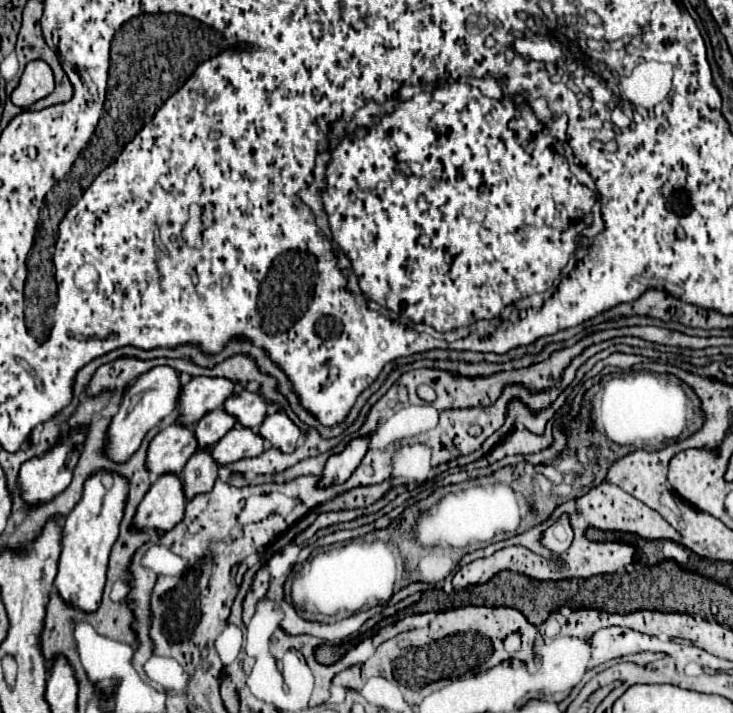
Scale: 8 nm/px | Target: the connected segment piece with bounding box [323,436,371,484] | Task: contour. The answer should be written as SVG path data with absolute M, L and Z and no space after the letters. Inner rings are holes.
M357 436L351 442L347 442L343 452L333 454L327 460L327 466L323 470L325 484L345 482L351 476L351 472L359 466L359 462L365 456L365 452L369 450L369 442L371 442L371 436Z

